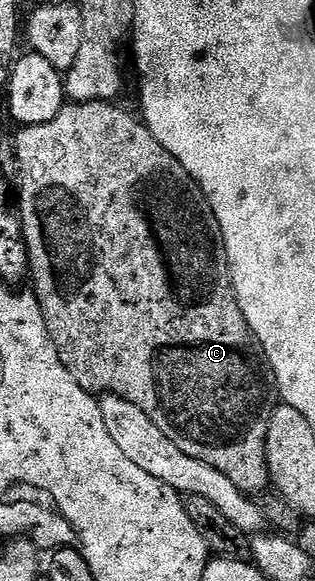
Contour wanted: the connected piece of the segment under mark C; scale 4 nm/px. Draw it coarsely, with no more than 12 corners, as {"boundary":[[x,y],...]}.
{"boundary":[[139,117],[16,138],[62,364],[243,494],[272,365]]}

